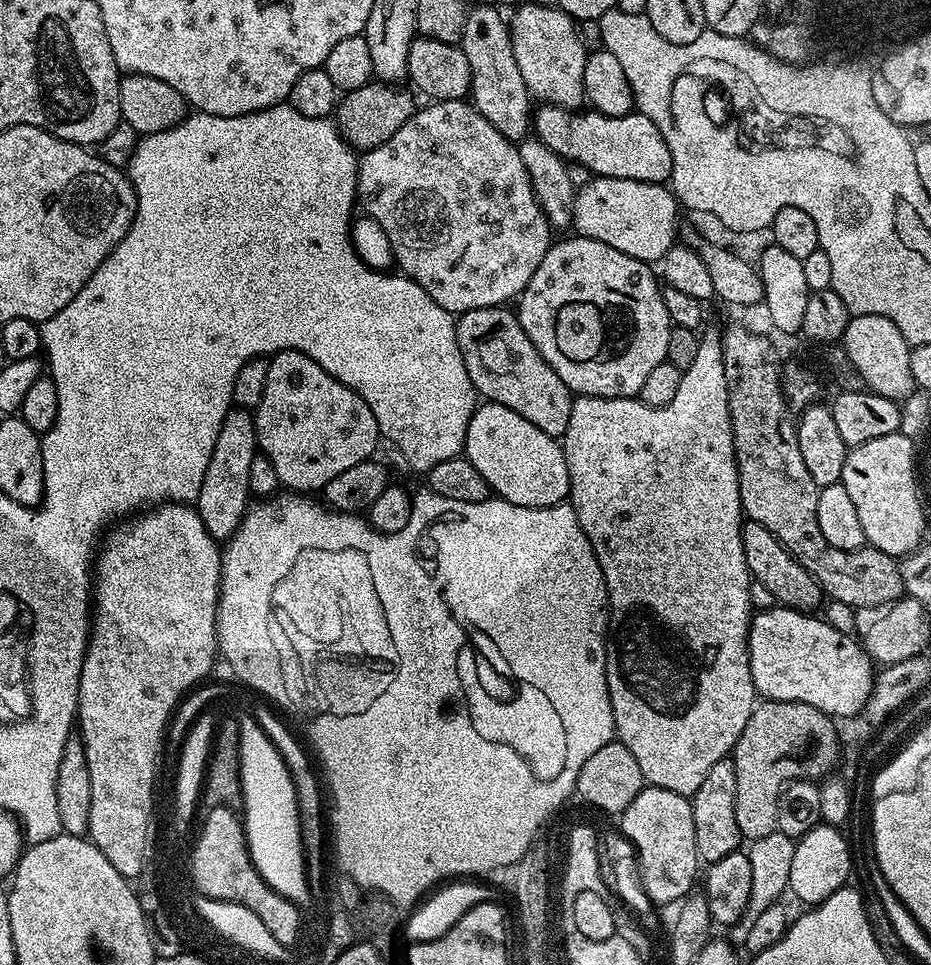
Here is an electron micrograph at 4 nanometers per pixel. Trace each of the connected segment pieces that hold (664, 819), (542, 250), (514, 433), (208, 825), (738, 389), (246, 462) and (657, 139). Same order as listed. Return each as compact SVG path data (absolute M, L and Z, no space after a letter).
M645 786L638 798L634 798L634 802L630 802L630 806L626 806L626 810L619 813L618 820L619 831L636 847L636 858L640 862L640 881L653 904L663 906L666 902L674 902L677 898L682 898L682 894L693 891L688 885L688 876L698 876L698 857L694 838L694 814L689 797L674 794L674 790Z
M467 99L438 100L425 103L410 119L394 138L382 142L382 146L374 146L374 150L363 153L356 165L356 194L359 207L365 208L376 219L378 227L384 231L396 260L400 263L399 271L411 280L416 280L442 310L453 314L463 314L479 308L495 308L507 305L507 300L515 301L524 288L534 278L534 270L538 270L538 262L546 258L546 250L554 242L554 229L549 224L544 212L540 208L538 198L532 189L530 178L526 174L526 166L522 166L519 147L498 132L472 106Z
M481 403L470 418L470 426L466 426L463 455L473 464L475 470L485 478L491 491L506 502L514 502L516 506L531 508L549 508L555 504L563 504L569 499L568 467L563 447L557 437L542 434L534 422L526 422L522 414L514 414L501 404Z
M208 808L208 817L200 828L200 837L194 840L198 850L198 858L194 862L194 878L190 884L195 891L206 898L214 898L222 902L234 902L238 906L246 906L246 910L254 910L258 918L278 938L278 942L291 946L300 936L301 909L294 906L278 890L274 890L258 874L248 849L248 839L244 836L244 825L241 817L230 808Z
M740 324L723 329L720 341L745 517L766 526L820 584L821 593L828 600L846 602L855 609L896 602L906 592L897 557L871 546L853 552L838 550L838 546L830 546L822 535L818 526L821 488L810 478L810 470L802 462L802 450L798 450L797 425L784 394L775 346Z
M233 407L218 430L218 442L214 442L214 454L210 454L210 466L206 466L206 478L202 478L202 490L198 490L198 498L194 501L196 513L217 542L226 542L236 533L250 507L250 462L257 455L253 413L247 408Z
M541 103L540 109L534 112L534 136L541 140L554 154L558 154L567 163L581 163L596 176L609 176L610 178L630 178L651 184L664 184L671 181L672 163L670 150L654 122L635 110L627 112L624 116L607 116L595 110L573 110L560 108L558 105Z

